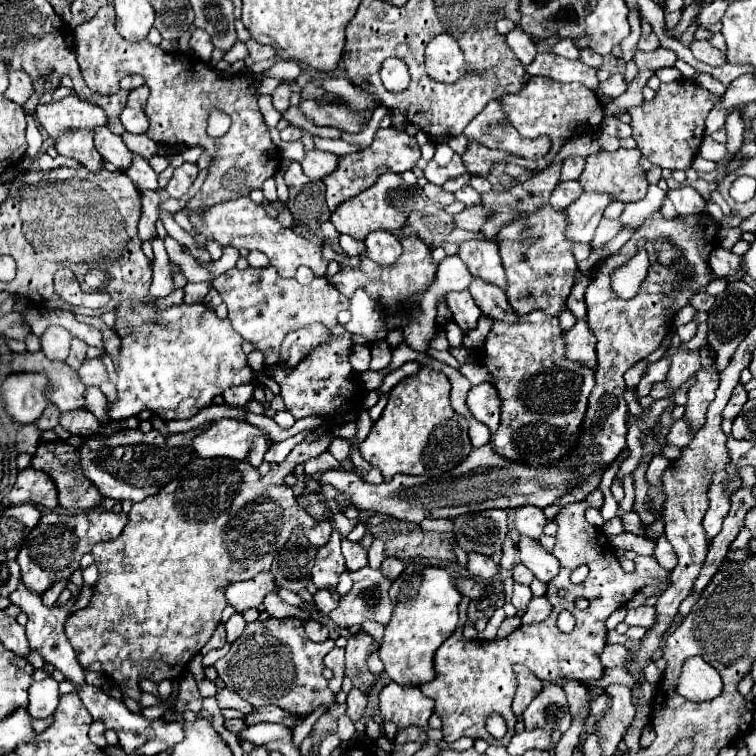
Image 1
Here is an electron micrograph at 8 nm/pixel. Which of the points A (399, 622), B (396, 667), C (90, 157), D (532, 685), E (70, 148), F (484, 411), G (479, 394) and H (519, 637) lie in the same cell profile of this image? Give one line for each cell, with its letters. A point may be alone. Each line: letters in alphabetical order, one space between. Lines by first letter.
A B
C E
D
F G
H

